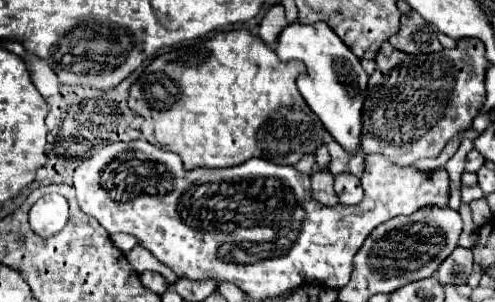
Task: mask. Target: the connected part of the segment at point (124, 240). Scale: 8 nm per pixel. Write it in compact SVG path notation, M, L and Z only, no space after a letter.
M123 233L111 235L111 241L113 241L113 245L115 245L117 249L121 249L123 253L129 253L131 245L135 245L135 243L137 243L137 241L135 241L135 237L131 237L131 235L123 235Z

